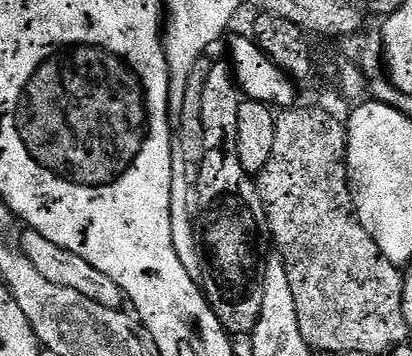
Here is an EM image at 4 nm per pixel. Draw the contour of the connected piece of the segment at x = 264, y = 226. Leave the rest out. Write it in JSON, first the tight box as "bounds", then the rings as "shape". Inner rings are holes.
{"bounds":[196,62,272,336],"shape":[[[217,62],[211,63],[208,78],[204,80],[204,94],[201,98],[200,108],[200,118],[204,121],[204,162],[196,172],[196,208],[198,211],[196,216],[196,231],[198,234],[198,247],[202,253],[202,279],[200,281],[200,287],[202,291],[206,293],[206,300],[212,306],[212,310],[218,315],[218,321],[222,323],[227,333],[233,334],[234,336],[248,336],[253,333],[254,327],[260,318],[262,307],[264,306],[266,262],[272,255],[272,237],[270,234],[270,226],[266,223],[266,207],[258,193],[255,177],[250,176],[244,170],[244,166],[240,164],[240,149],[236,140],[236,125],[243,99],[244,96],[239,89],[233,67],[226,62],[223,62],[223,64],[217,64]]]}

